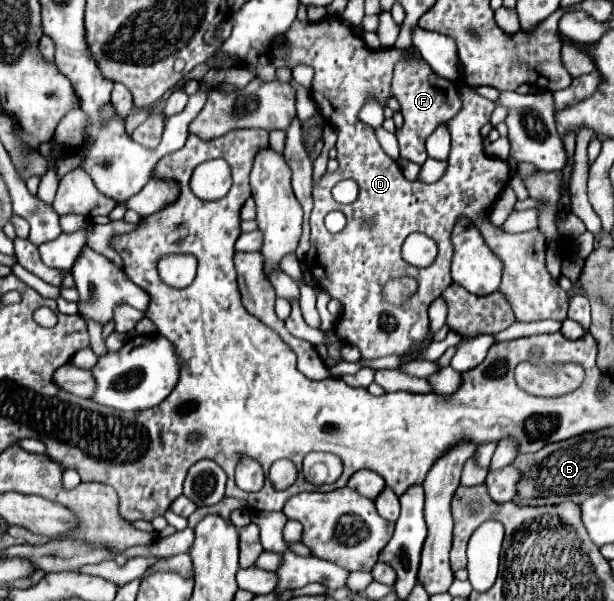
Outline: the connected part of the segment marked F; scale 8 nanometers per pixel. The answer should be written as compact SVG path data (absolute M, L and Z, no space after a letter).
M408 58L408 60L396 62L394 66L392 96L400 102L402 116L404 116L402 128L396 130L396 138L400 144L400 156L410 162L424 164L424 160L428 158L426 148L424 148L426 138L448 118L446 110L450 110L450 118L452 118L462 108L460 94L456 94L456 84L452 80L444 80L436 76L432 68L428 66L428 62L424 62L422 58Z

